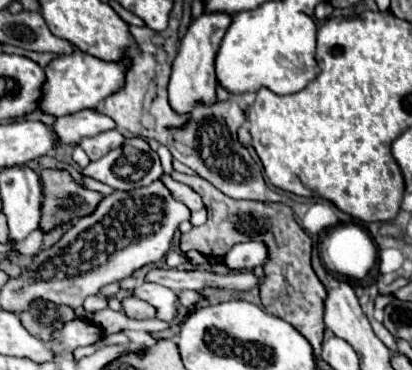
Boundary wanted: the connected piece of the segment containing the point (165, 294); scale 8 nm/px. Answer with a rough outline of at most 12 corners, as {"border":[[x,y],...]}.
{"border":[[139,283],[135,295],[157,309],[157,319],[177,317],[177,293],[163,285]]}

